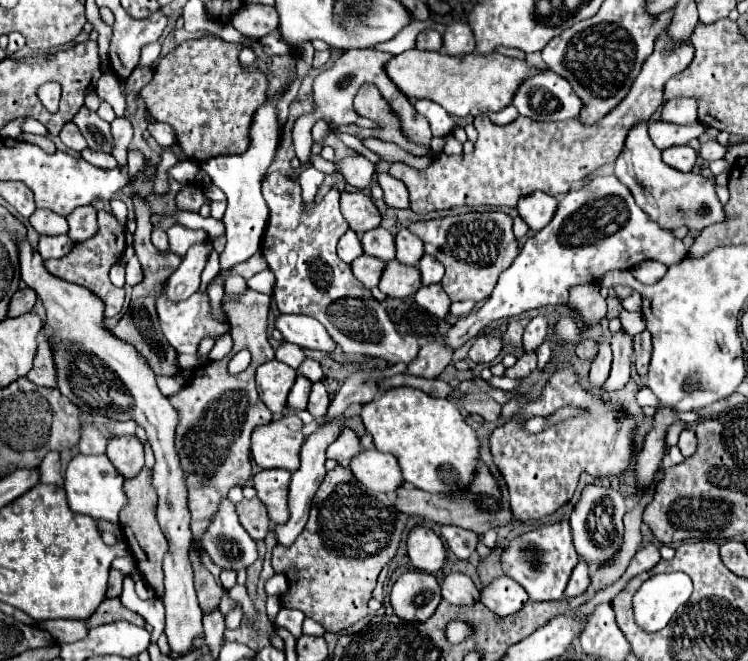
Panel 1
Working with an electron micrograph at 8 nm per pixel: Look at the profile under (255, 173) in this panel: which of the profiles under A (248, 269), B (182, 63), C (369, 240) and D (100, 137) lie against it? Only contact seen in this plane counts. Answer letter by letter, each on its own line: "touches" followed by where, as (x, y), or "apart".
A: touches (241, 262)
B: touches (249, 138)
C: apart
D: apart

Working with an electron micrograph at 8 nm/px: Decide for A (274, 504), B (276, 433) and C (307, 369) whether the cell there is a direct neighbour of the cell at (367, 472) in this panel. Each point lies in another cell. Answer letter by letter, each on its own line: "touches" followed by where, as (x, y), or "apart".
A: apart
B: apart
C: apart

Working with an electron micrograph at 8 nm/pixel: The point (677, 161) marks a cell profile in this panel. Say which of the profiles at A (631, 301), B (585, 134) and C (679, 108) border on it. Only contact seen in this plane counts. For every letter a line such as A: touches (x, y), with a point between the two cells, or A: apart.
A: apart
B: apart
C: apart

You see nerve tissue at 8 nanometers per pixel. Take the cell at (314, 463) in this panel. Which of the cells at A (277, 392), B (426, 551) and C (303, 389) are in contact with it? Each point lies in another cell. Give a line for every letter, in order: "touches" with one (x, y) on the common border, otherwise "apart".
A: apart
B: apart
C: apart

